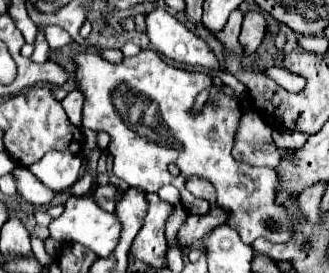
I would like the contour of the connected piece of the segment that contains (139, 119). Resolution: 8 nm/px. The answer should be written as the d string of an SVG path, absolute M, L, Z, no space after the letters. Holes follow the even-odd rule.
M151 49L141 51L135 57L125 57L121 63L109 63L95 53L79 53L79 51L71 53L71 61L75 63L75 85L85 97L85 101L83 101L83 127L99 129L99 131L105 131L111 135L109 153L113 155L113 175L117 179L125 181L131 187L145 187L149 193L157 191L163 185L175 185L181 191L181 205L193 215L205 215L205 213L209 213L209 209L213 205L205 199L193 197L185 189L185 181L189 175L205 177L215 185L215 191L217 191L215 205L233 213L231 219L227 221L227 225L237 229L243 243L251 245L257 237L265 237L273 243L285 243L291 239L289 229L293 225L293 217L291 219L287 217L289 213L285 213L283 205L275 205L277 173L273 169L267 169L267 167L251 167L251 165L239 163L231 157L235 129L237 129L239 117L241 117L239 105L235 101L231 101L231 97L225 95L225 97L217 97L217 103L213 105L213 109L207 103L197 117L191 115L193 99L199 95L199 91L207 89L211 97L215 97L219 93L213 79L209 79L207 75L185 73L177 67L171 67ZM169 165L175 165L179 169L179 177L171 175ZM267 221L277 221L281 225L287 223L289 229L285 229L285 227L283 229L267 229L267 225L265 225Z

